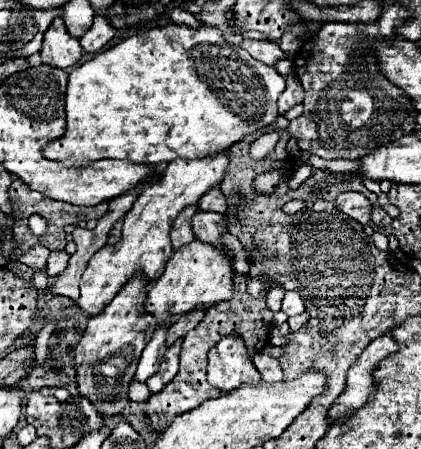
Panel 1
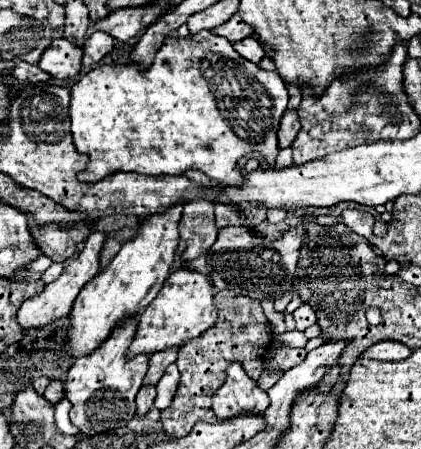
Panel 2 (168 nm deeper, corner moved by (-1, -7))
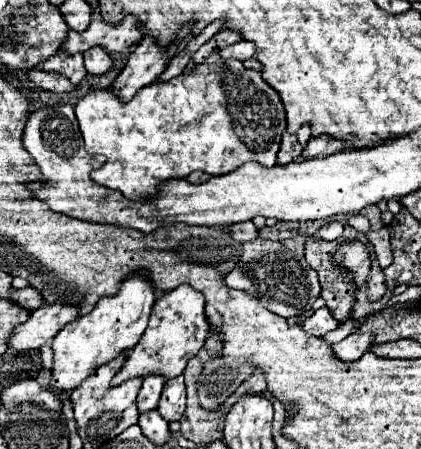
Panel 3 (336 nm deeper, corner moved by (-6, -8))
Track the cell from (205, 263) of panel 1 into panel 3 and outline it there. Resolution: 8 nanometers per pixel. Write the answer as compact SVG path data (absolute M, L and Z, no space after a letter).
M182 284L170 292L164 292L152 308L150 322L146 332L142 334L140 342L128 352L124 366L112 378L112 384L120 384L128 378L148 376L148 374L162 374L166 378L174 378L184 372L186 362L198 354L204 346L204 340L210 334L210 322L204 312L204 296L202 292L194 290L190 284Z

